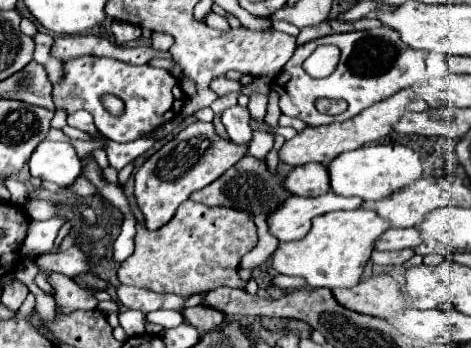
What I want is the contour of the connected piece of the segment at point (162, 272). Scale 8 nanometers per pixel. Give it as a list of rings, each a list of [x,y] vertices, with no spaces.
[[[186,200],[180,204],[176,216],[160,230],[148,232],[142,224],[136,228],[136,250],[120,264],[120,284],[130,284],[154,292],[174,292],[182,296],[210,292],[218,286],[246,288],[246,282],[238,278],[238,266],[242,256],[258,242],[256,224],[252,216],[246,216],[246,212],[210,208]]]

